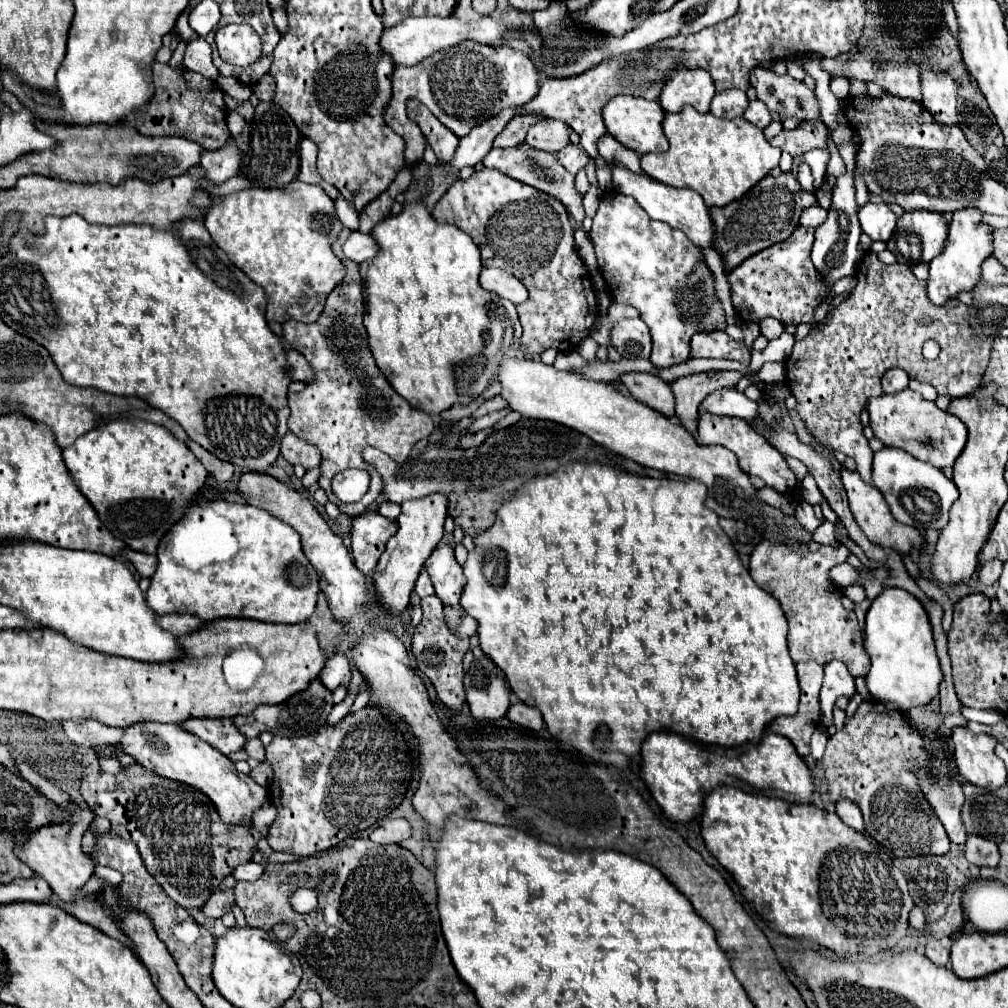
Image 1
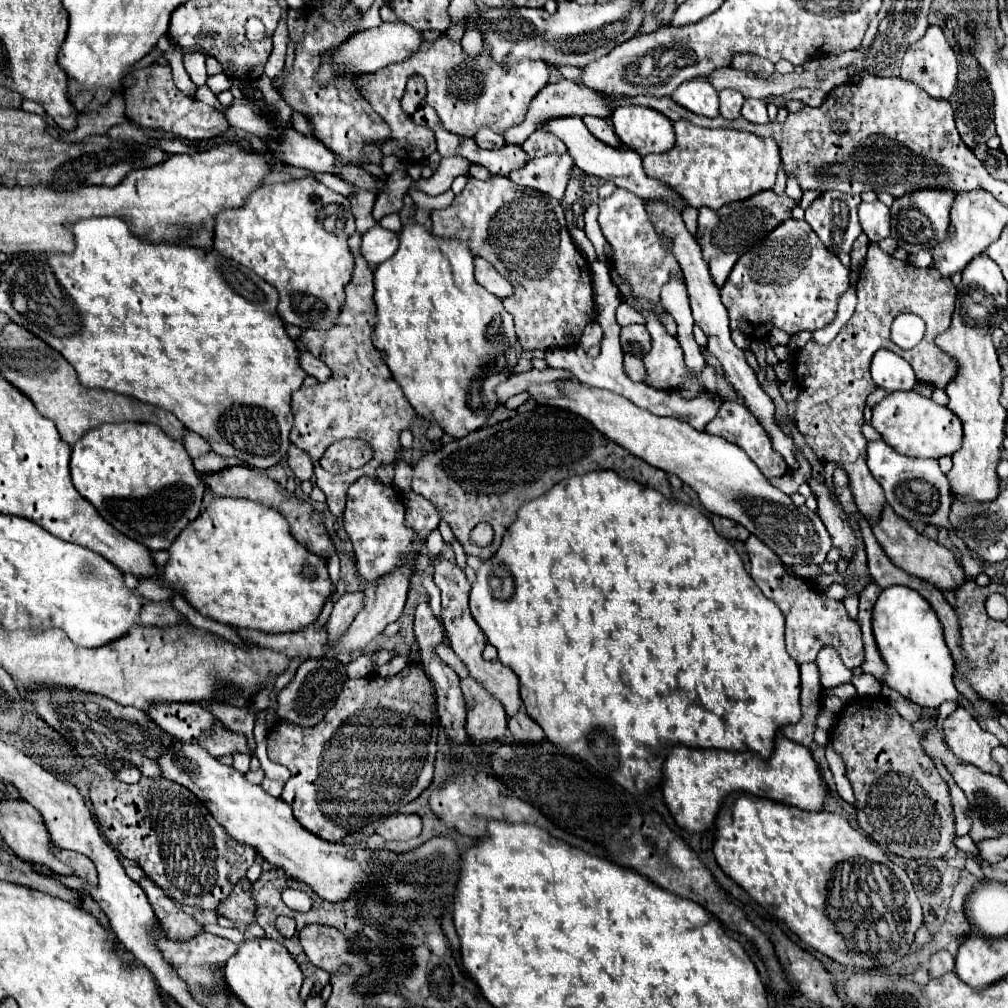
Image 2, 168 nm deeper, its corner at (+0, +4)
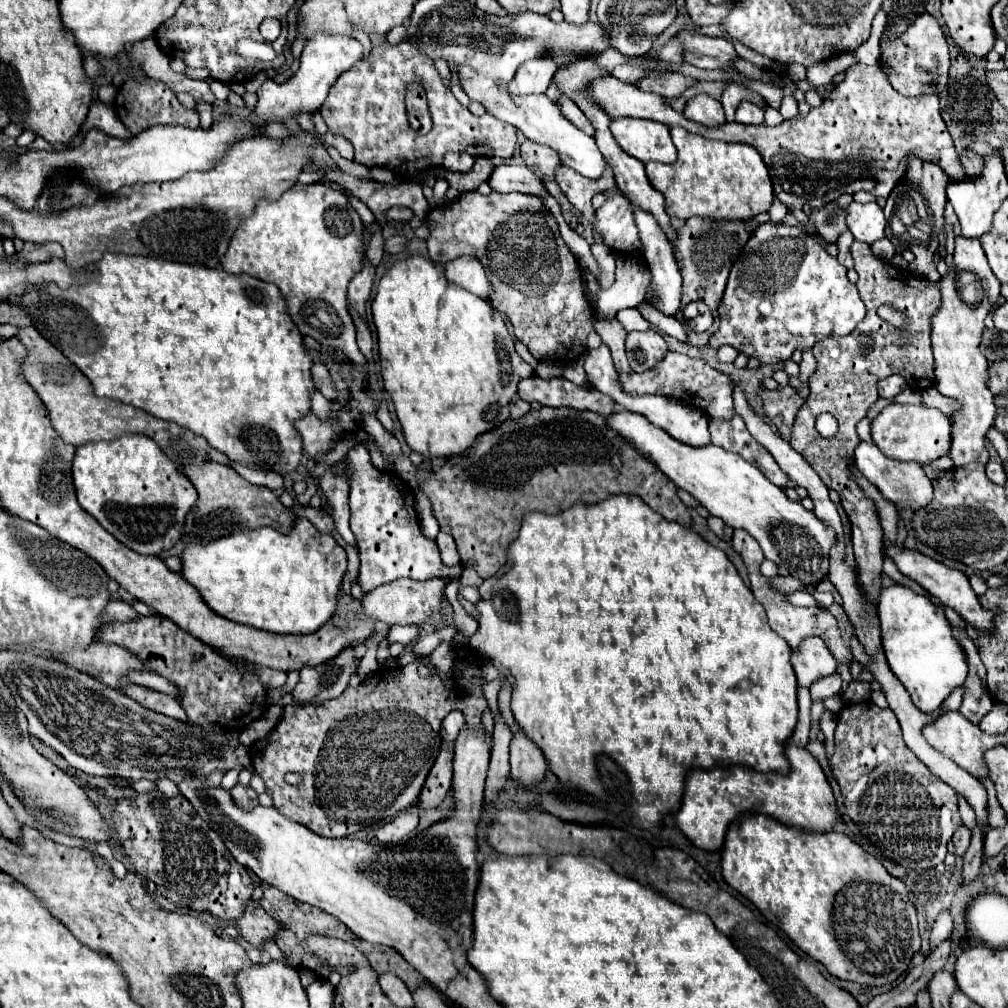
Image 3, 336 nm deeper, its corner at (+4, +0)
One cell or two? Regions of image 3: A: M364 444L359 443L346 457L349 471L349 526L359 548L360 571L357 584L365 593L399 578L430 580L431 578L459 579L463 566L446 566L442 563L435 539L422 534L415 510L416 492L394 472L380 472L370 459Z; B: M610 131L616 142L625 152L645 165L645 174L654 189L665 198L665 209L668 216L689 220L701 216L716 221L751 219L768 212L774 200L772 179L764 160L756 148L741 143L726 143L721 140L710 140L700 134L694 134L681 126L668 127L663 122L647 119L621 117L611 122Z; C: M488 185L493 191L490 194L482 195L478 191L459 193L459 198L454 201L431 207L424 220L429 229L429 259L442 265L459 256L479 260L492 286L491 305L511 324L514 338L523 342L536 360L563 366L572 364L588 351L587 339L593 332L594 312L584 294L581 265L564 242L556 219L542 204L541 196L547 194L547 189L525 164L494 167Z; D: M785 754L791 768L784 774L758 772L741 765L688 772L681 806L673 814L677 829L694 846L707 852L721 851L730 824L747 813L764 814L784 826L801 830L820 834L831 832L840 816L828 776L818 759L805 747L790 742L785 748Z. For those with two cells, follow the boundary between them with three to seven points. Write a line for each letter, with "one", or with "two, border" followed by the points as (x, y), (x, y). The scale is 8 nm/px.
A: one
B: two, border (671, 127), (670, 137), (677, 155), (675, 160), (671, 163), (647, 161), (644, 164)
C: two, border (493, 192), (517, 191), (540, 197)
D: one

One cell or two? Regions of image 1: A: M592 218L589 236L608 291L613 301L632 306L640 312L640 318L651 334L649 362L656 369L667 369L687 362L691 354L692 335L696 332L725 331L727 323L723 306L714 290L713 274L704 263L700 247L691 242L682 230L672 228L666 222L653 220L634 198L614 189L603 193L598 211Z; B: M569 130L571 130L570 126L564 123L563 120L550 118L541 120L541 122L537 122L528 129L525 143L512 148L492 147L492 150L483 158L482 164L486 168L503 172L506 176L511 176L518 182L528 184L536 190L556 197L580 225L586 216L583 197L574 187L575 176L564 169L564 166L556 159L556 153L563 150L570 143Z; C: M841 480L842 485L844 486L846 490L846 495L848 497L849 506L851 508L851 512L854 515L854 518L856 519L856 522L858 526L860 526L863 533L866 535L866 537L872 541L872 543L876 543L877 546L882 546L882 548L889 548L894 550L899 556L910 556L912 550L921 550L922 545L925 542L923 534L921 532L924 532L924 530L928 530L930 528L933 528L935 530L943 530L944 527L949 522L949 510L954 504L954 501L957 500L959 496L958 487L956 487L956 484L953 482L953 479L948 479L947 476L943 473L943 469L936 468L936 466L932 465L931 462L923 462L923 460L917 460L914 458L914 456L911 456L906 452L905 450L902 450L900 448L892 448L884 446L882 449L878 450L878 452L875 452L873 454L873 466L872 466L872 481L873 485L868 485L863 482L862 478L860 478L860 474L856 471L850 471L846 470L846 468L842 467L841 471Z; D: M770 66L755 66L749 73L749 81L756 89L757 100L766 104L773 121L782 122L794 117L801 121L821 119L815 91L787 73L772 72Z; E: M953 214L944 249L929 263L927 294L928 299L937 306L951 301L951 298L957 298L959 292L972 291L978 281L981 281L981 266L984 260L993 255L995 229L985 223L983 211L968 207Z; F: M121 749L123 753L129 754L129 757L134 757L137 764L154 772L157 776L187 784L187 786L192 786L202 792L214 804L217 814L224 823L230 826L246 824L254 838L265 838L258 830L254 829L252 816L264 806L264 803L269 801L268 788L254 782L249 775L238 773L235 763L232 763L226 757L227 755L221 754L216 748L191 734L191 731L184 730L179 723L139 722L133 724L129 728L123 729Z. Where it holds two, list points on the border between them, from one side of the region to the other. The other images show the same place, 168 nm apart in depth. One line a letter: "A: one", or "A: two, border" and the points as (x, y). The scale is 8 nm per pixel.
A: one
B: two, border (524, 143), (535, 149), (555, 153)
C: two, border (872, 485), (883, 497), (891, 515), (897, 521), (905, 525), (911, 525), (920, 533)
D: one
E: one
F: one

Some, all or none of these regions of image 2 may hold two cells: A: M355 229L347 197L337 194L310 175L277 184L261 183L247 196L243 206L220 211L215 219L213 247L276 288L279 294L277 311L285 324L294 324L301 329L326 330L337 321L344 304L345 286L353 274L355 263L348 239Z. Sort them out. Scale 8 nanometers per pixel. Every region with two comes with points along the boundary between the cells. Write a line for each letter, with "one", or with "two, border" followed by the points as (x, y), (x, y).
A: one

